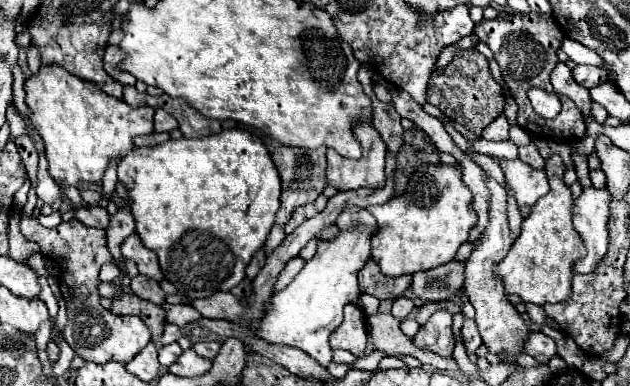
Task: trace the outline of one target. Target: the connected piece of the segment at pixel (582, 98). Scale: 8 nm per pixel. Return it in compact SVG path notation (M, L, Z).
M564 62L556 64L556 68L550 74L550 80L552 80L552 86L558 94L564 94L564 96L572 98L578 104L578 108L584 116L590 114L590 102L592 102L590 94L588 94L588 90L584 90L580 84L574 82L574 78L570 74L570 68Z

